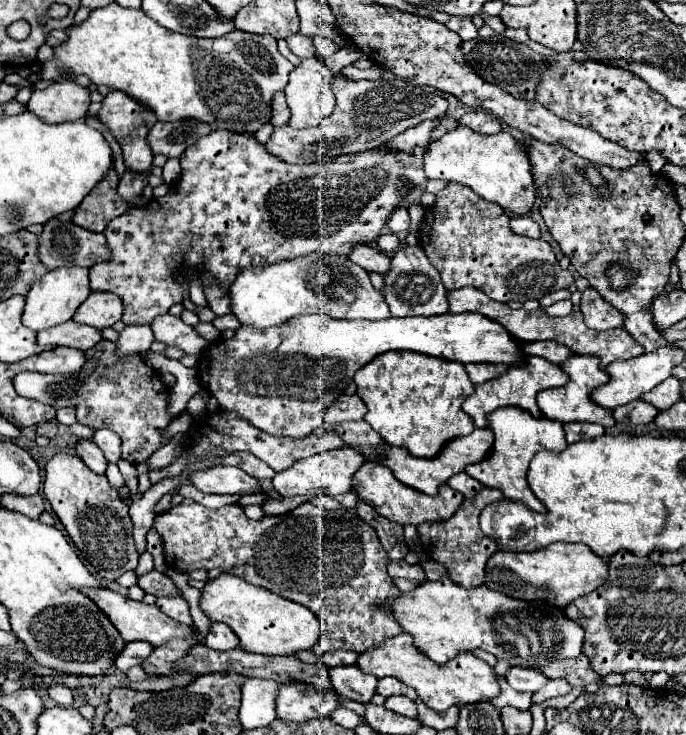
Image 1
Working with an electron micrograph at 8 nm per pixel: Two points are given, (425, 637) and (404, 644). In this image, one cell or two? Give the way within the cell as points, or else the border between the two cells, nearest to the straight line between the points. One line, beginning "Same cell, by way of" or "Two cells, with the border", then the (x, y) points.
Two cells, with the border (403, 632), (410, 633), (414, 638), (416, 647), (419, 647), (424, 655), (429, 655), (430, 659), (437, 663)

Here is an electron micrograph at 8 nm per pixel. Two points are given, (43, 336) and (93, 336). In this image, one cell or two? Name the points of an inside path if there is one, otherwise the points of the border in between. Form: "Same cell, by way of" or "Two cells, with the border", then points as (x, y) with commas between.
Same cell, by way of (64, 330)

